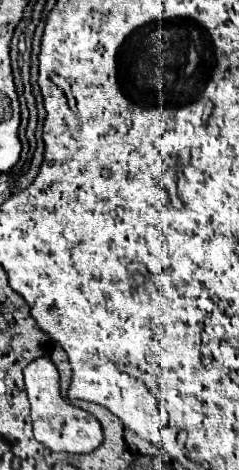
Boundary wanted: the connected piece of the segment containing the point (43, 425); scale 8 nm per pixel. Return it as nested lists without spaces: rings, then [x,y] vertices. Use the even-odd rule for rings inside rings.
[[[37,358],[23,370],[23,374],[25,374],[25,390],[29,396],[29,404],[31,404],[33,432],[39,442],[43,442],[53,452],[69,452],[69,454],[87,454],[101,446],[101,442],[103,442],[101,422],[93,414],[89,414],[73,404],[67,404],[61,398],[59,372],[51,360]]]

